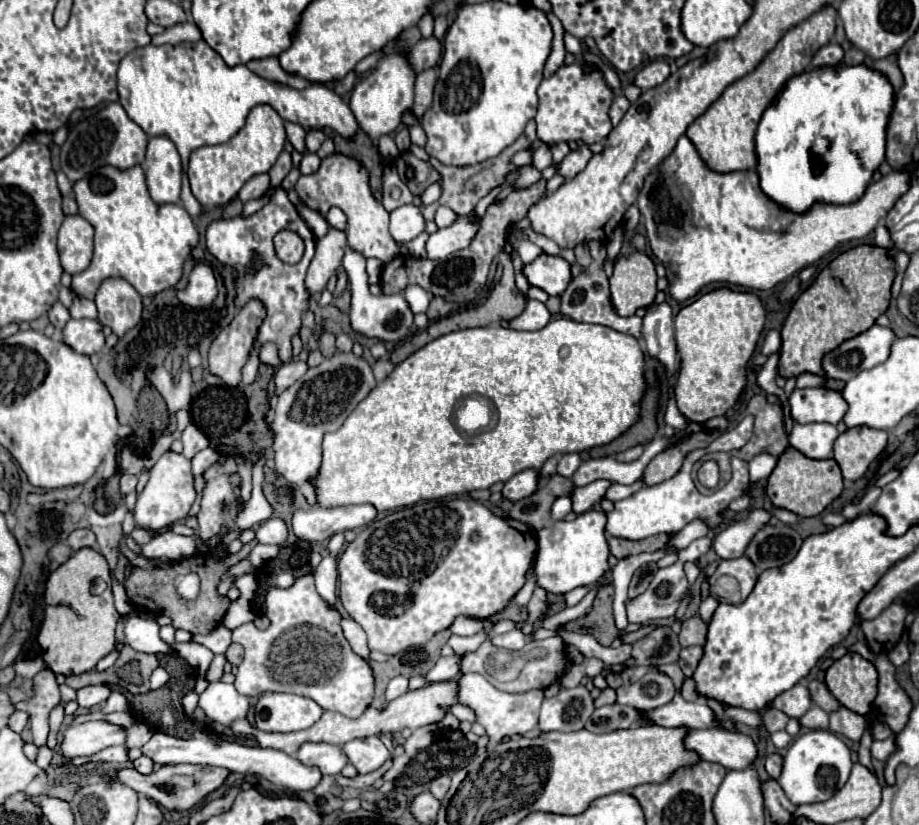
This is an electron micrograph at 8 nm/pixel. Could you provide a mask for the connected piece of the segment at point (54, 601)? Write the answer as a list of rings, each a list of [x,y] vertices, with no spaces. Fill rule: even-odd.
[[[92,548],[78,550],[68,562],[54,570],[46,582],[46,608],[44,622],[38,632],[38,644],[44,650],[44,662],[48,670],[62,676],[84,674],[94,670],[100,658],[112,652],[116,646],[116,622],[120,614],[114,608],[112,590],[110,590],[110,570],[102,554]],[[96,580],[106,582],[108,586],[94,594],[92,586]]]

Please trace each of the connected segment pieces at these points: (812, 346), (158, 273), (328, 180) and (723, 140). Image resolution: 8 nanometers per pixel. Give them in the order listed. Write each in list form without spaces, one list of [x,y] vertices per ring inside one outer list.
[[[856,246],[824,268],[814,284],[804,290],[792,304],[790,314],[782,324],[782,350],[778,360],[778,374],[782,378],[800,376],[804,372],[816,374],[824,380],[824,388],[842,392],[844,382],[832,380],[824,374],[824,354],[836,350],[842,342],[868,330],[890,304],[890,286],[894,280],[894,260],[884,248]]]
[[[104,166],[96,174],[86,176],[80,182],[76,182],[74,194],[76,194],[78,208],[80,208],[80,216],[86,218],[96,230],[94,258],[92,258],[90,266],[84,272],[72,276],[74,294],[94,300],[96,290],[100,288],[100,282],[104,282],[104,278],[124,278],[126,282],[130,282],[136,288],[136,292],[140,296],[156,296],[164,290],[174,288],[180,282],[184,260],[190,256],[192,248],[200,240],[198,230],[182,206],[152,202],[148,190],[146,190],[144,172],[140,166],[128,168],[128,170],[116,170],[112,166]]]
[[[332,154],[332,156],[324,158],[322,166],[316,174],[298,178],[296,192],[308,208],[320,212],[322,216],[334,206],[346,214],[346,218],[348,218],[346,236],[348,236],[348,244],[352,250],[364,254],[366,258],[378,258],[382,262],[390,262],[394,256],[400,254],[398,244],[392,240],[392,236],[388,232],[388,212],[372,196],[370,174],[354,158],[348,158],[344,154]]]
[[[828,6],[812,14],[792,30],[788,30],[784,38],[778,42],[778,46],[758,64],[756,70],[752,70],[744,78],[728,86],[728,90],[724,90],[724,94],[700,118],[696,118],[692,126],[688,126],[686,136],[696,146],[700,158],[706,162],[710,170],[728,174],[756,168],[754,136],[764,110],[772,104],[772,100],[778,96],[778,92],[792,76],[810,70],[816,50],[820,50],[832,40],[834,24],[836,24],[836,10]]]

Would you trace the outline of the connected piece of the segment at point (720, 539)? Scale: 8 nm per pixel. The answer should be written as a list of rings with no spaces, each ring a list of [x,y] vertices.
[[[756,508],[750,512],[748,518],[732,522],[714,538],[714,550],[720,559],[740,558],[750,544],[752,536],[768,524],[768,512],[762,508]]]

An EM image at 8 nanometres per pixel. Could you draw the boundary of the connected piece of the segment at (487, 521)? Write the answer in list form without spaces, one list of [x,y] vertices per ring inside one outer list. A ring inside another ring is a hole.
[[[472,498],[418,502],[374,520],[348,544],[338,560],[340,600],[346,612],[368,634],[370,650],[392,656],[400,650],[428,642],[434,634],[450,628],[458,616],[486,620],[502,612],[526,584],[526,574],[532,568],[536,550],[536,532],[530,526],[512,518],[498,518]],[[474,532],[478,540],[472,540]]]

